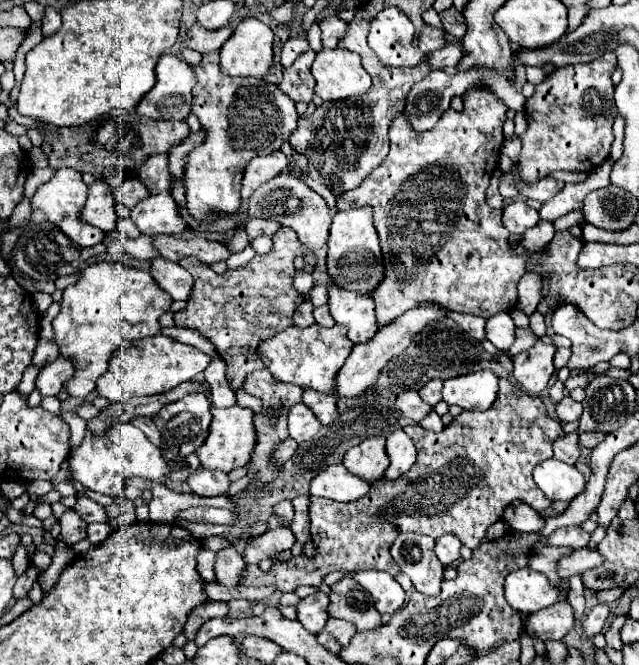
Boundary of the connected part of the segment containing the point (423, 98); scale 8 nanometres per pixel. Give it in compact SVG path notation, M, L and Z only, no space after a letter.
M472 68L468 72L456 72L454 76L442 72L442 70L436 70L436 72L430 72L424 80L420 80L418 84L412 86L412 90L408 92L408 98L406 98L406 106L402 110L402 114L408 118L410 126L416 130L416 132L426 132L430 128L436 126L440 114L444 110L448 110L448 104L454 96L464 96L466 90L474 88L474 86L486 86L490 88L496 96L500 96L500 100L504 100L504 104L508 108L520 108L524 112L524 104L526 100L514 100L514 86L510 84L508 76L506 74L498 74L498 72L492 72L492 70L486 70L486 68Z

